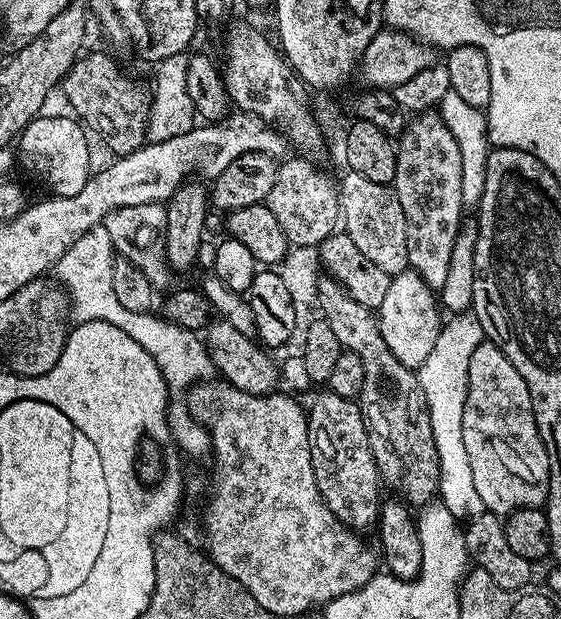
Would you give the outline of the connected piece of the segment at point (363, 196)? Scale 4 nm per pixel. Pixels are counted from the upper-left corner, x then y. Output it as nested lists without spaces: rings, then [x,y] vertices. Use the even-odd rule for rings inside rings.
[[[347,169],[345,173],[342,182],[340,178],[337,183],[340,222],[344,233],[356,243],[360,252],[364,252],[364,256],[368,256],[368,260],[372,260],[372,264],[376,264],[376,268],[384,268],[384,272],[392,276],[403,274],[410,265],[408,232],[404,208],[400,208],[393,185],[376,184],[352,169]]]

